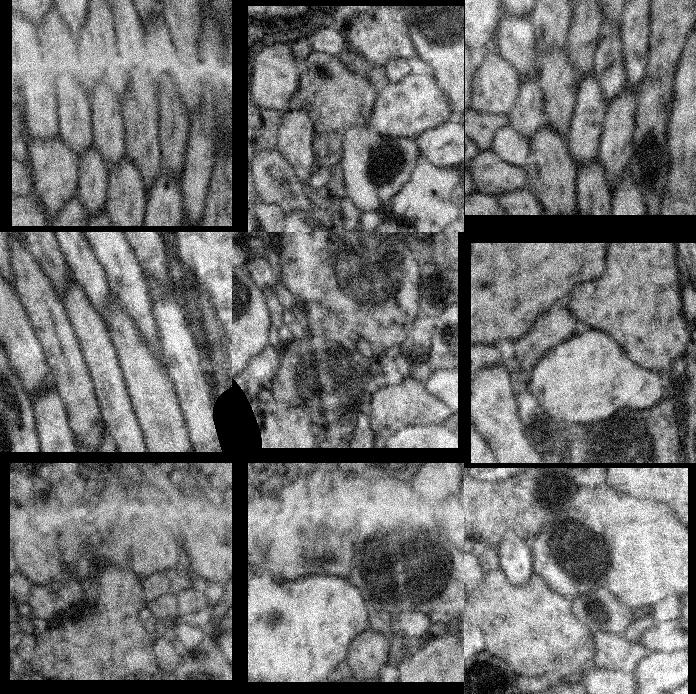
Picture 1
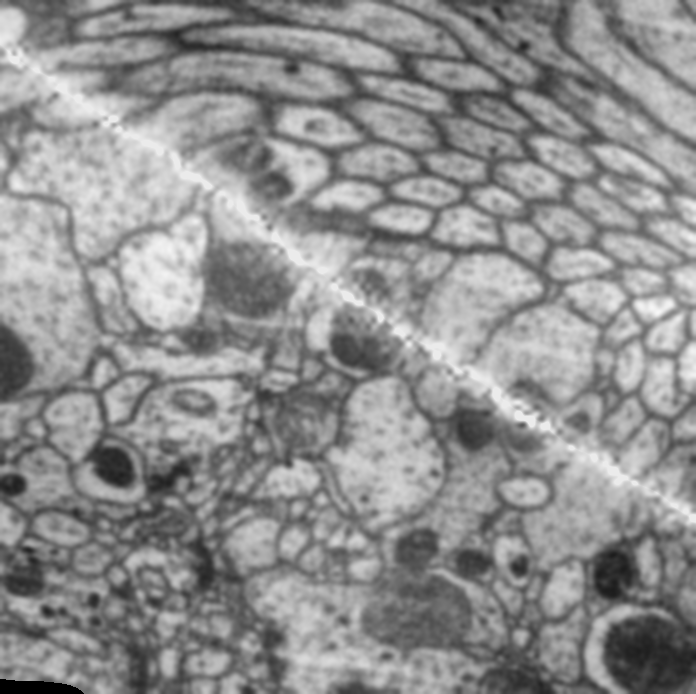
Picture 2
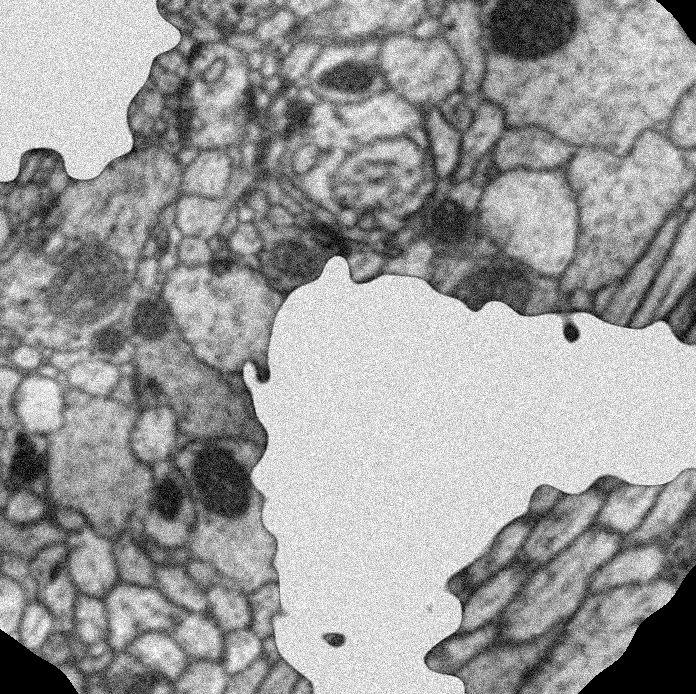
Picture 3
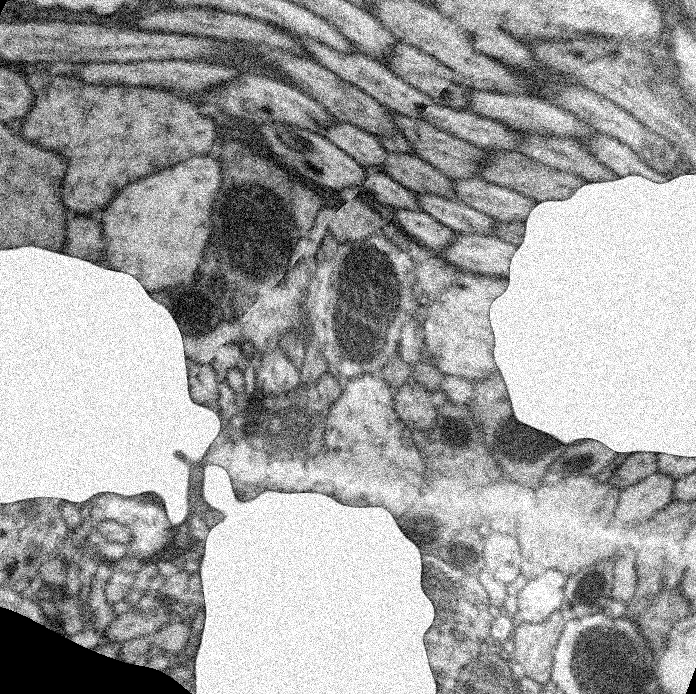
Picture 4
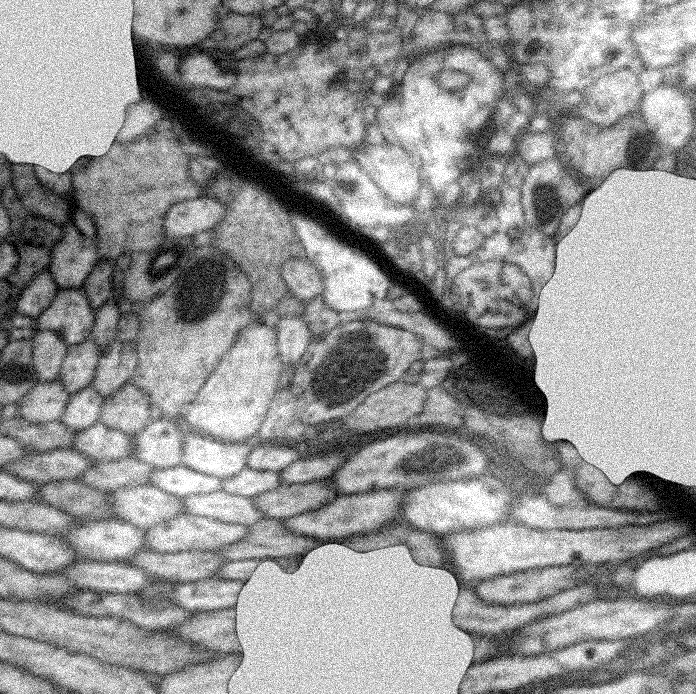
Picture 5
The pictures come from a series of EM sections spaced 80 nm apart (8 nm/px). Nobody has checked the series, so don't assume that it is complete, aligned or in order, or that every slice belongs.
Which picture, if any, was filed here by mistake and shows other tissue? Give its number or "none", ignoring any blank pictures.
none

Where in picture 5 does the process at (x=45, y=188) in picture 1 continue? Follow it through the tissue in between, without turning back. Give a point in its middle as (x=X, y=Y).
(x=221, y=460)

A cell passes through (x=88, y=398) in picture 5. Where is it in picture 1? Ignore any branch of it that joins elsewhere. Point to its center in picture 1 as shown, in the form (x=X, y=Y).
(x=509, y=143)

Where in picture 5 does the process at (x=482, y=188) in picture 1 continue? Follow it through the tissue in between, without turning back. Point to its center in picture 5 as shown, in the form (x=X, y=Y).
(x=79, y=369)

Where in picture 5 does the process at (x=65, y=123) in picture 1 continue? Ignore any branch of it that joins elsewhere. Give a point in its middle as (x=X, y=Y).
(x=247, y=483)

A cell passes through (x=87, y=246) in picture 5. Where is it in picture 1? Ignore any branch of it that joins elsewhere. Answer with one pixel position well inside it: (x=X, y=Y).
(x=609, y=687)

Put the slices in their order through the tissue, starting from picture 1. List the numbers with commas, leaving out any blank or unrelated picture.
1, 2, 4, 3, 5

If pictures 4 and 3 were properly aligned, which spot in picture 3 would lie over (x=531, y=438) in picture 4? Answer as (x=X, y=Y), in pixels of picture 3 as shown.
(x=217, y=478)

